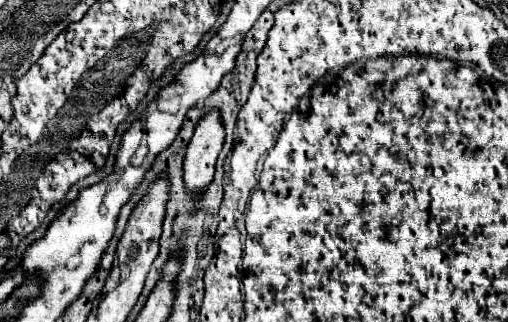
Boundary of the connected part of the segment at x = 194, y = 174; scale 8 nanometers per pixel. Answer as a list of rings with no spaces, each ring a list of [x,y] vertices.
[[[217,110],[205,112],[195,126],[195,134],[185,154],[185,184],[189,190],[201,190],[213,180],[215,162],[225,142],[225,128]]]

